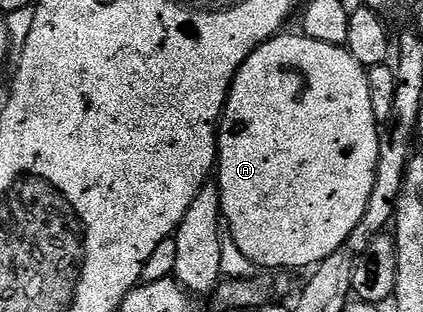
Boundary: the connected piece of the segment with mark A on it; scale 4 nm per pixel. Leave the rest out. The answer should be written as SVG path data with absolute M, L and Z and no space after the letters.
M277 34L264 44L259 44L248 55L246 62L232 79L232 89L228 91L228 101L224 103L224 111L218 125L216 150L218 153L218 187L220 189L220 211L223 223L230 230L234 242L238 242L238 250L250 258L257 268L305 268L311 269L320 264L346 238L350 238L350 230L362 222L362 214L366 214L366 202L370 202L370 190L374 190L374 174L378 166L378 146L381 129L374 118L374 110L370 106L370 86L368 73L364 65L348 52L347 47L330 46L326 42L314 42L314 38L297 34L284 36Z

